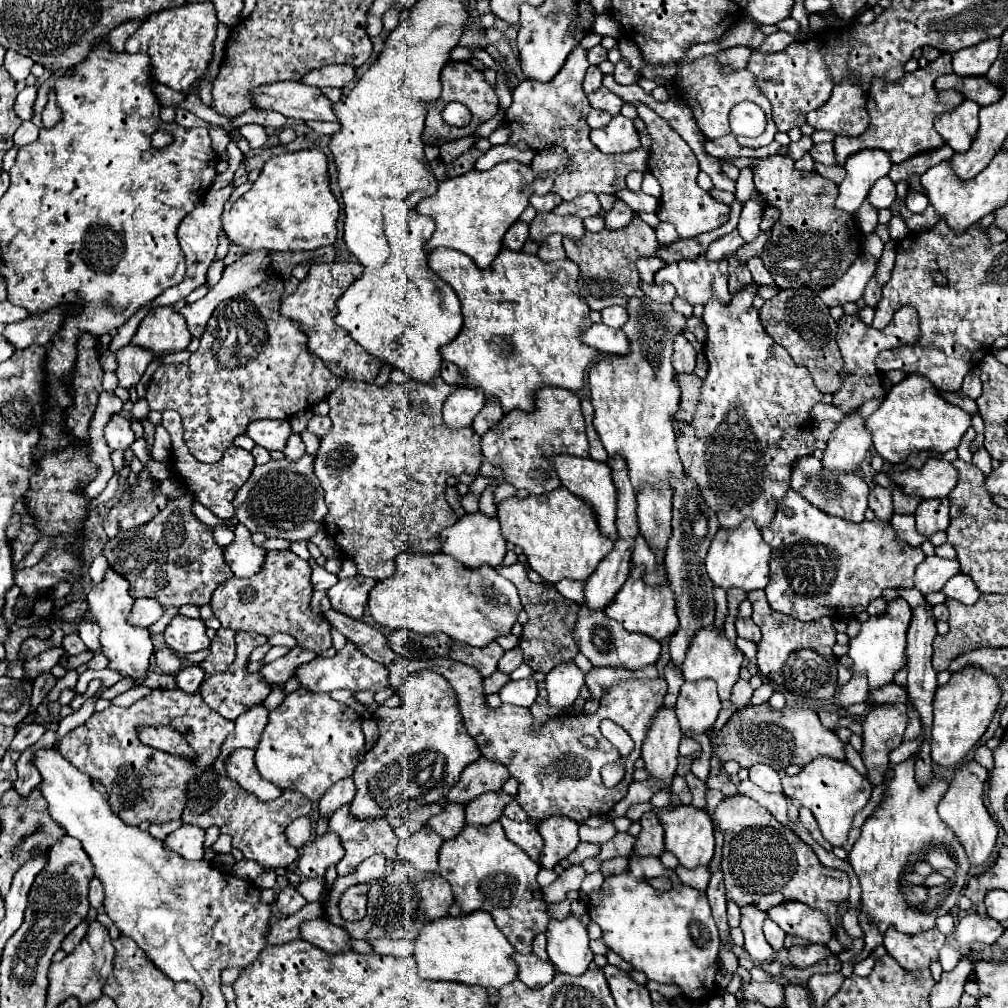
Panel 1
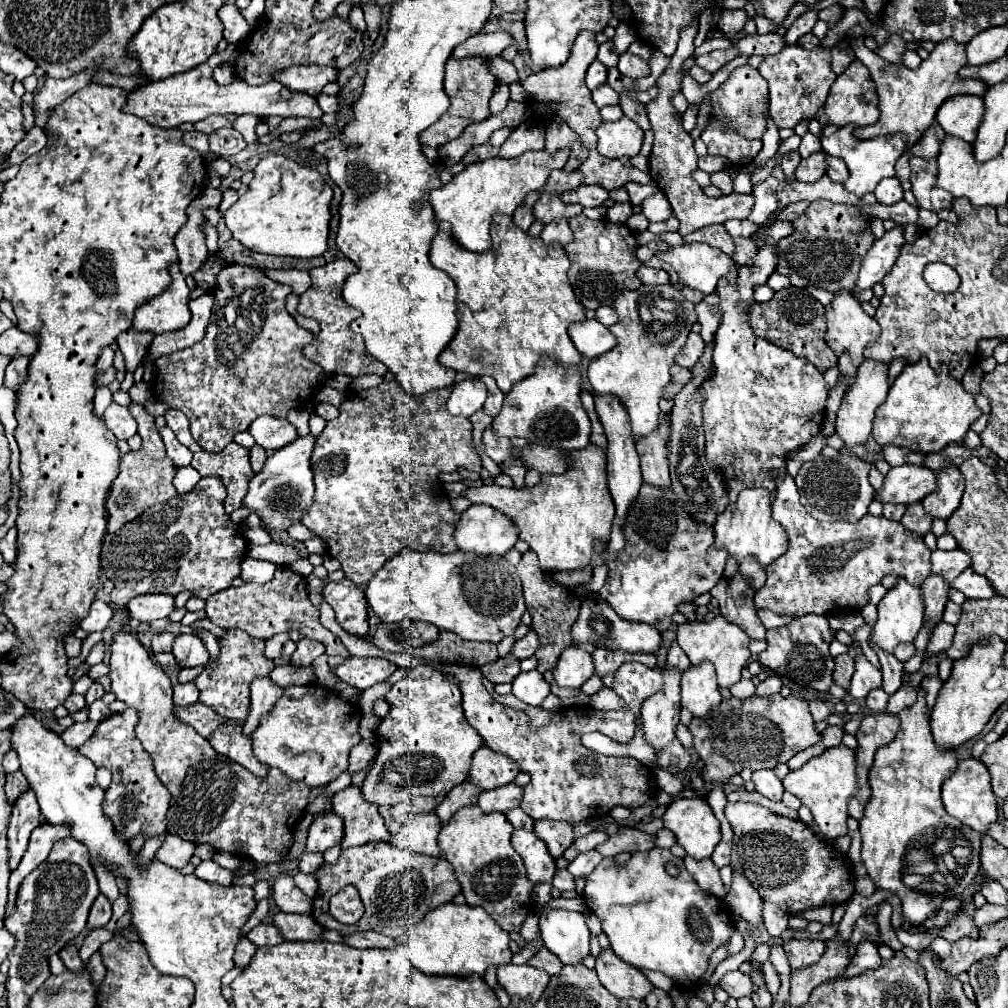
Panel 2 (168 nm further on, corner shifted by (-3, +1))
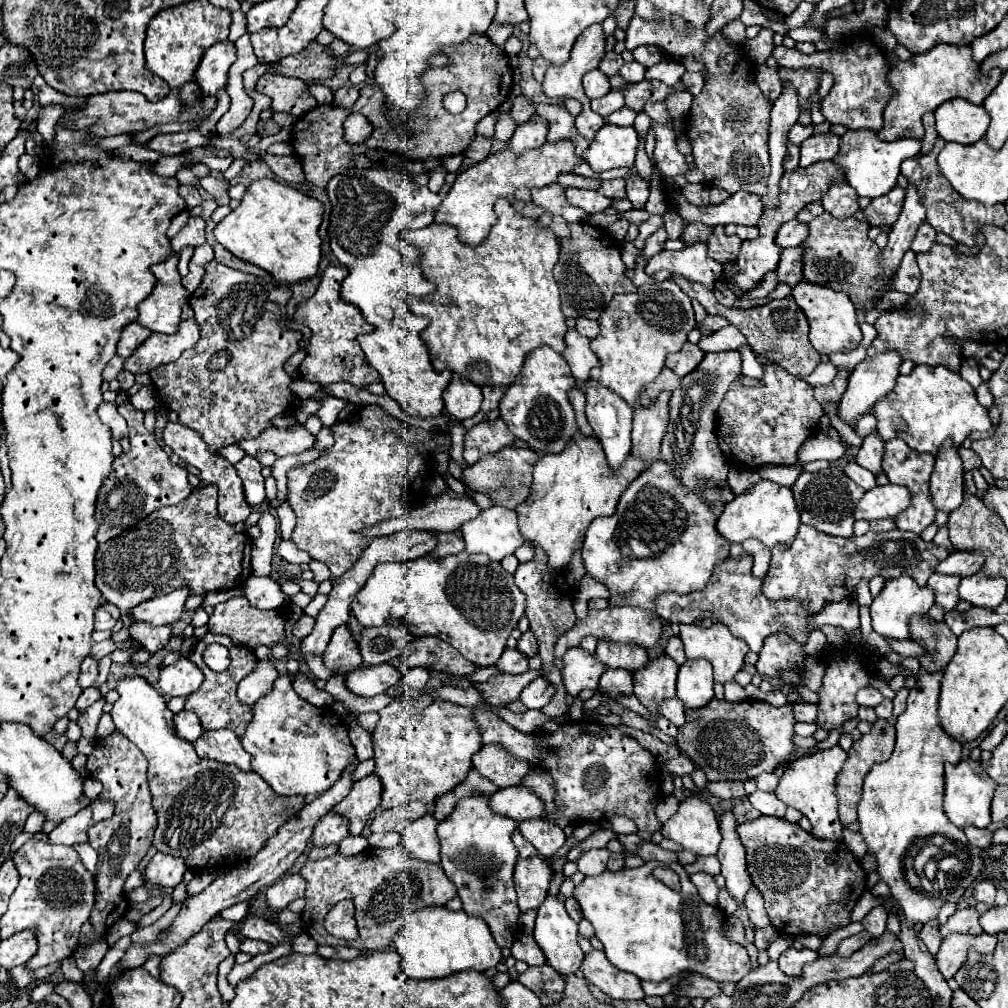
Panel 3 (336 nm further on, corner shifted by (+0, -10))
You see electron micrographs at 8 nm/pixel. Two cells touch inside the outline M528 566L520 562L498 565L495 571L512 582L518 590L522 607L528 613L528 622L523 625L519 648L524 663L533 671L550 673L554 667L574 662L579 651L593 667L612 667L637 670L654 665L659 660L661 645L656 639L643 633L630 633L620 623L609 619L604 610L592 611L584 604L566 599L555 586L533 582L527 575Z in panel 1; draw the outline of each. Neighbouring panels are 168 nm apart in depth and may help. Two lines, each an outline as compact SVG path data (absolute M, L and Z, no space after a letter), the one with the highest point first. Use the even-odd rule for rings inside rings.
M516 562L509 566L498 565L495 571L515 585L522 607L528 613L528 622L523 625L521 637L519 637L519 648L522 650L524 663L530 665L533 671L547 674L558 665L574 662L574 657L579 653L574 631L581 604L566 599L555 586L530 581L527 568L527 565Z
M581 604L574 637L580 652L592 663L593 667L612 667L637 670L654 665L659 660L661 645L656 639L643 633L630 633L620 623L609 619L604 610L592 611Z

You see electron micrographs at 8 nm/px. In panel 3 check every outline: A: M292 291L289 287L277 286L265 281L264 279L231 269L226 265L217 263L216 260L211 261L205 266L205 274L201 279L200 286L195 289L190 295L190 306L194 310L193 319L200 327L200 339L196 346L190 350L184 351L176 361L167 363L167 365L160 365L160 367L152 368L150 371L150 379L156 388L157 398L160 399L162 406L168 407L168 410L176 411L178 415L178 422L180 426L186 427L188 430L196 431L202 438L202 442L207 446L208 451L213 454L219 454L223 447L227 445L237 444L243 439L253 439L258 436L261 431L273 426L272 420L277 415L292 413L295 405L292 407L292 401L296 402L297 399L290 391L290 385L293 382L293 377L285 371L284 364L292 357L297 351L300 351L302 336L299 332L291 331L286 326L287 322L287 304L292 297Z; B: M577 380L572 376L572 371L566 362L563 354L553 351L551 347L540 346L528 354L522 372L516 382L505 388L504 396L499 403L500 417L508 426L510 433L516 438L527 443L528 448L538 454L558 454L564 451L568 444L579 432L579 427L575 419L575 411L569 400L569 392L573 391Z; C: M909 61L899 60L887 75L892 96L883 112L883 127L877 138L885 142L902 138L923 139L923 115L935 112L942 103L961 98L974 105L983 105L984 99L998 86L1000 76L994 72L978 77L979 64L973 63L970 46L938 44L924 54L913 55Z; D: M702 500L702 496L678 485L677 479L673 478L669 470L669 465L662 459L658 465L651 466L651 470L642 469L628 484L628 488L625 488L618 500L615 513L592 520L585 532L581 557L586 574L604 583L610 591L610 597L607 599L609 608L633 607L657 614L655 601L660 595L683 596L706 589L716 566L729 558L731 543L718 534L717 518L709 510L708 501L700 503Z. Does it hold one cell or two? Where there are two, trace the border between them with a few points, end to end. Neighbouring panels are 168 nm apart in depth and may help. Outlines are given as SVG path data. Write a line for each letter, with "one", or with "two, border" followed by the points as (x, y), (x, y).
A: one
B: one
C: one
D: one

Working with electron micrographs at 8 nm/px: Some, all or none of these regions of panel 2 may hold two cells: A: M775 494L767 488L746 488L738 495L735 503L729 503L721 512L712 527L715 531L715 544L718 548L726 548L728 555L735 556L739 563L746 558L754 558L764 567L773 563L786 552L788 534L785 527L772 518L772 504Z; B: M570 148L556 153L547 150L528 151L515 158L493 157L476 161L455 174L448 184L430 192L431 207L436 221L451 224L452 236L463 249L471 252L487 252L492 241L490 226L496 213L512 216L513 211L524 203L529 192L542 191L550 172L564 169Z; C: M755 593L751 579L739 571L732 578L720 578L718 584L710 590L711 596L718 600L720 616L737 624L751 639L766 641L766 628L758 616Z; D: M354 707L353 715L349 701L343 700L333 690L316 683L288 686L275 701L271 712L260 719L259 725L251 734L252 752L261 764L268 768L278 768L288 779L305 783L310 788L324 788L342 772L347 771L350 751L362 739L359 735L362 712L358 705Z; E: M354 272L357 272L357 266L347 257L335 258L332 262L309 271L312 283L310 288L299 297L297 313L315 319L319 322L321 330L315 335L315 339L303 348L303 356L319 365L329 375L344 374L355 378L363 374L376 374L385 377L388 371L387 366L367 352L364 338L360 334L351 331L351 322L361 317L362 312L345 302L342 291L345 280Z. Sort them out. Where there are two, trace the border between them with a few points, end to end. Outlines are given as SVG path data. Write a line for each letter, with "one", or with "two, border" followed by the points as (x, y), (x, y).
A: one
B: one
C: one
D: one
E: one

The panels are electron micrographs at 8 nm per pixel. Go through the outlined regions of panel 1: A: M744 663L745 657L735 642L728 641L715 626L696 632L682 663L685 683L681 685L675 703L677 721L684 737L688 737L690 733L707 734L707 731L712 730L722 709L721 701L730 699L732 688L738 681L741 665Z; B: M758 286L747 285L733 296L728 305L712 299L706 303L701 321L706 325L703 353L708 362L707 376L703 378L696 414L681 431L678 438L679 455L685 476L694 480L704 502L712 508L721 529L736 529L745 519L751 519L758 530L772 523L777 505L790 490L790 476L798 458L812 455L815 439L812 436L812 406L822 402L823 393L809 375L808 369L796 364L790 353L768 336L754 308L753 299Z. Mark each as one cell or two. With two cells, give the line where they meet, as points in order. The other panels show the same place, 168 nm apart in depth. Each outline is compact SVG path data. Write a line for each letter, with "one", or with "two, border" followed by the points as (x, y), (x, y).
A: two, border (685, 681), (693, 682), (704, 678), (711, 679), (716, 685), (716, 691), (721, 700)
B: one

